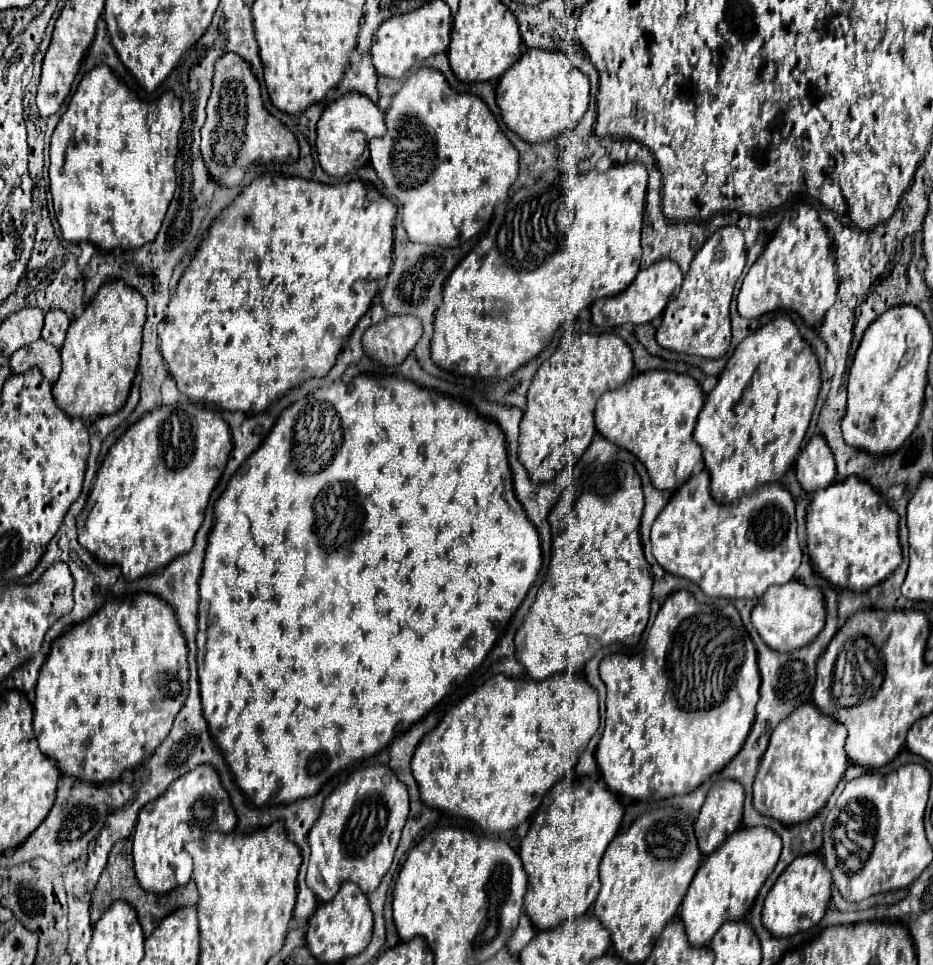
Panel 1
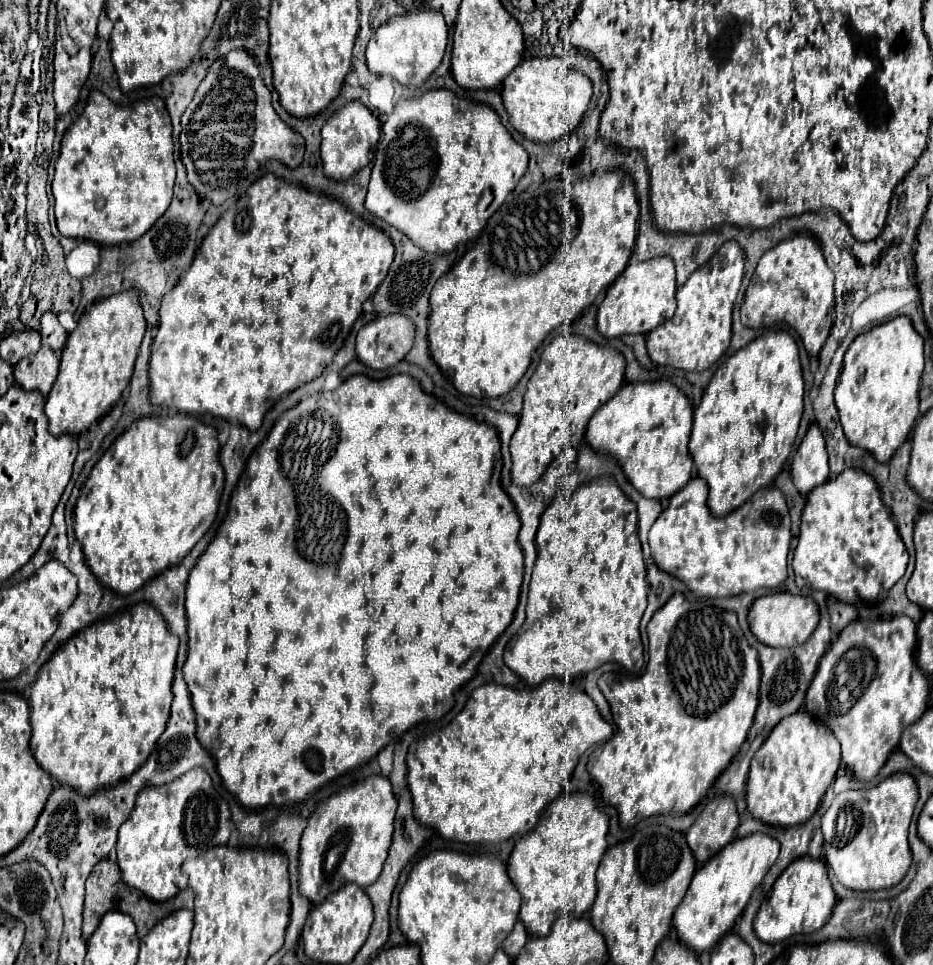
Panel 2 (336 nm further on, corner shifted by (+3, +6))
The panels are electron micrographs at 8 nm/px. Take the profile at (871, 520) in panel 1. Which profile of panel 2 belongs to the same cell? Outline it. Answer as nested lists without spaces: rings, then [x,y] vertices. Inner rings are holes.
[[[847,468],[847,472],[809,492],[793,558],[799,588],[821,590],[847,604],[855,604],[857,598],[883,600],[887,590],[905,574],[907,560],[909,554],[881,502],[881,492],[863,470]]]

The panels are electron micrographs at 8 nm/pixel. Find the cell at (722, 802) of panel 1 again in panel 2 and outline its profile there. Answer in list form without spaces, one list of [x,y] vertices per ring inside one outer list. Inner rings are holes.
[[[727,796],[711,800],[685,834],[695,860],[703,864],[711,856],[715,856],[715,852],[719,852],[735,838],[737,826],[739,814],[735,800]]]

